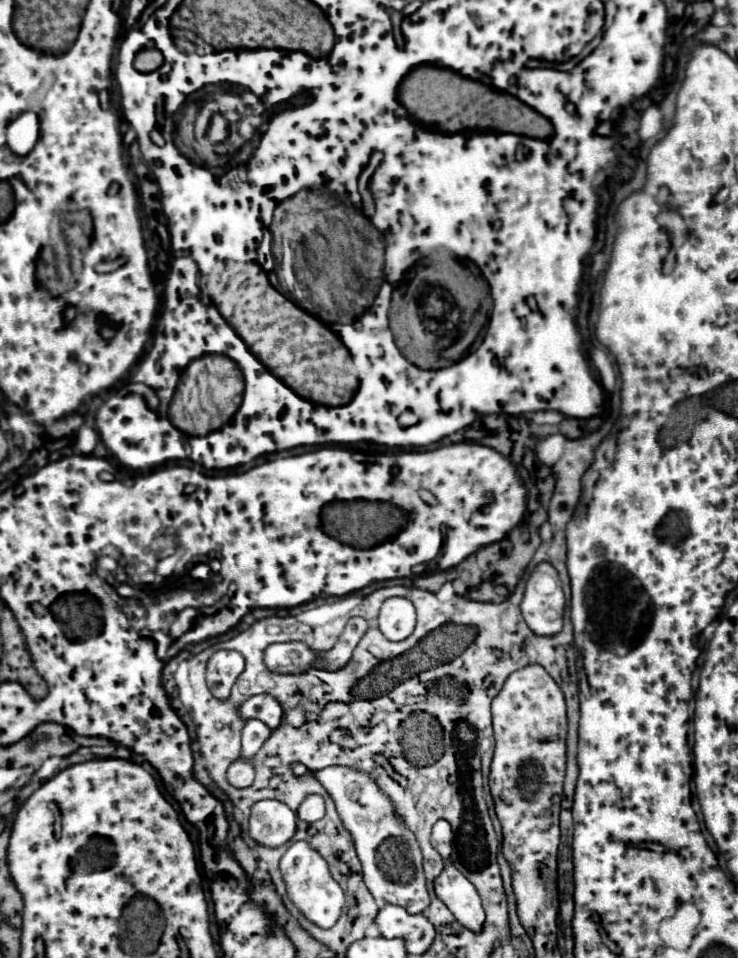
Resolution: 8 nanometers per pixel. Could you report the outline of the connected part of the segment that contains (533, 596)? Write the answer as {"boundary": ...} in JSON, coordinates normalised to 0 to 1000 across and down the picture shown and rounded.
{"boundary":[[[730,588],[714,606],[706,640],[714,654],[733,665],[749,665],[763,657],[766,623],[760,604],[744,588]]]}

